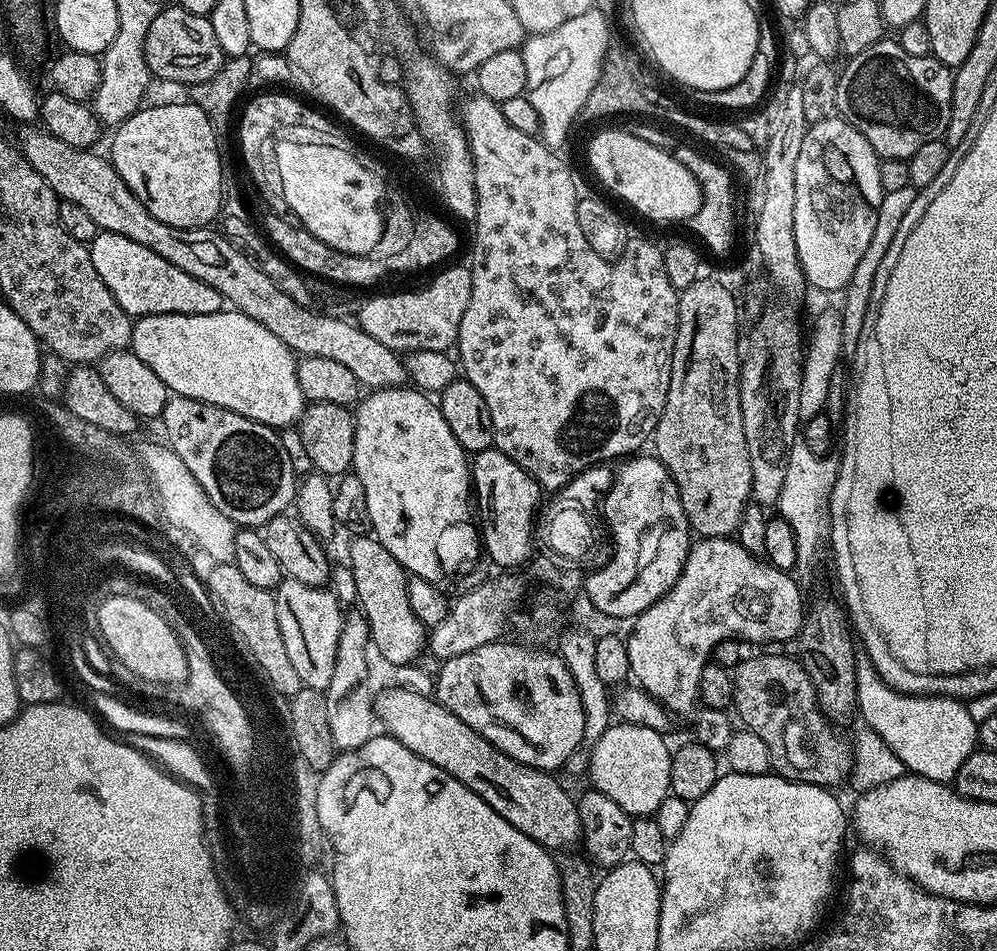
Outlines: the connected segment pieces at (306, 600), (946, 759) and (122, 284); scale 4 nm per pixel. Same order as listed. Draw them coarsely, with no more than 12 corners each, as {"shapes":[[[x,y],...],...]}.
{"shapes":[[[285,578],[278,626],[301,685],[325,689],[345,613],[327,587]],[[856,661],[856,708],[913,776],[955,781],[974,751],[951,696],[909,694]],[[122,234],[90,262],[133,318],[214,314],[224,297]]]}

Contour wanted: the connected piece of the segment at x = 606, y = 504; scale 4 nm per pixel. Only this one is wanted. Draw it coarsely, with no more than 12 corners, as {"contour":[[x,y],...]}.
{"contour":[[661,460],[603,497],[612,556],[582,592],[638,617],[678,582],[690,529]]}

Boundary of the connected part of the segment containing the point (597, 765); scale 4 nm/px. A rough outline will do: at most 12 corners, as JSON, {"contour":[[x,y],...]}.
{"contour":[[612,722],[591,747],[591,787],[633,818],[670,794],[655,728]]}

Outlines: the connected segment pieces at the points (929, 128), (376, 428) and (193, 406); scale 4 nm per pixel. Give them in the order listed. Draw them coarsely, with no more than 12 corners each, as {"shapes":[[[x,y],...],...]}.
{"shapes":[[[883,38],[839,73],[837,113],[907,162],[950,122],[953,69]],[[412,386],[359,401],[371,531],[440,582],[482,556],[470,460]],[[169,395],[168,447],[237,526],[293,507],[277,429]]]}

